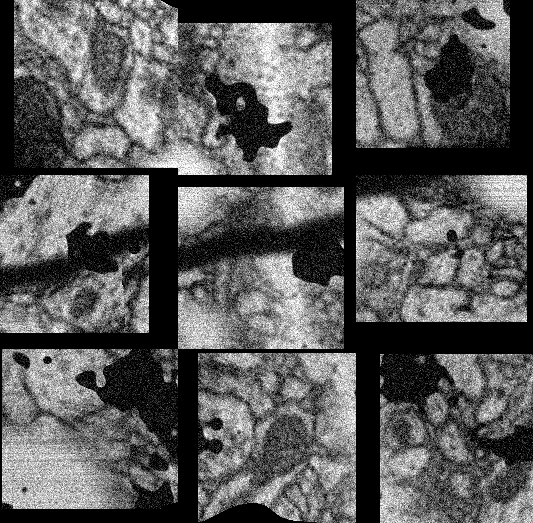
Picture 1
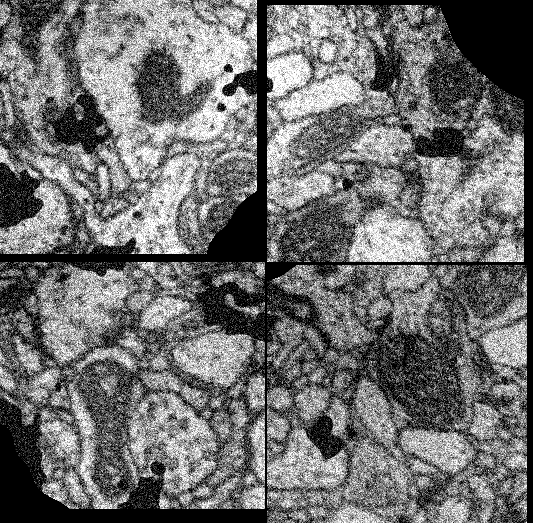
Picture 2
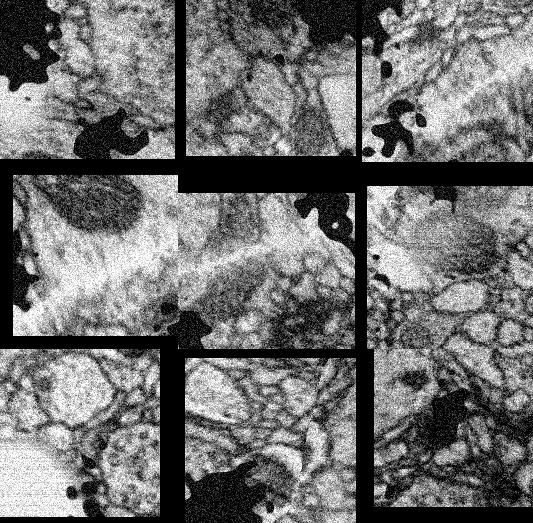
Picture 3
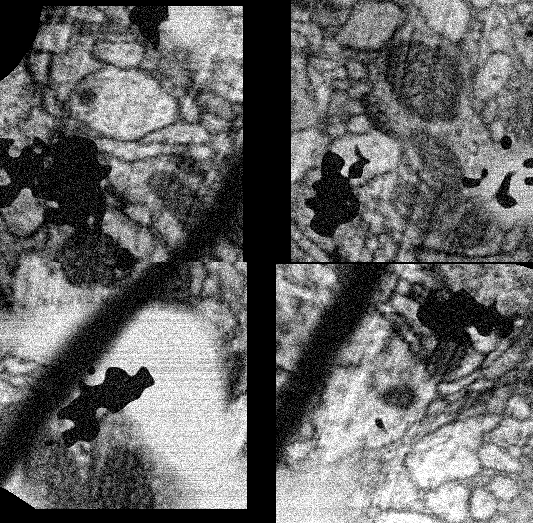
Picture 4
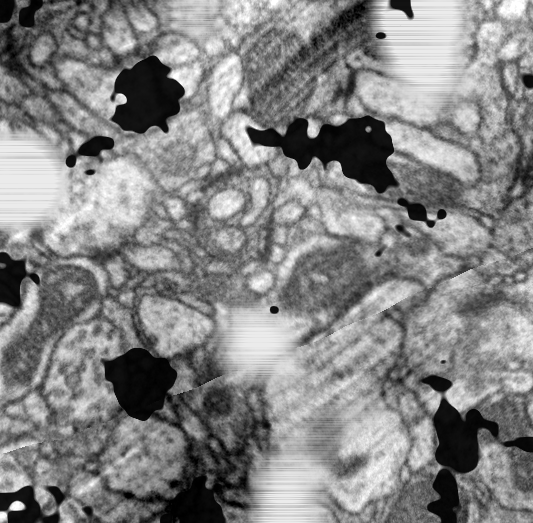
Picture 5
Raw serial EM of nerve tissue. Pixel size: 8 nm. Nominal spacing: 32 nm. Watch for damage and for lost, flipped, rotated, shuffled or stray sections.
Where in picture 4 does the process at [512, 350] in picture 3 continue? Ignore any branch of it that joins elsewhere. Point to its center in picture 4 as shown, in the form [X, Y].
[495, 456]

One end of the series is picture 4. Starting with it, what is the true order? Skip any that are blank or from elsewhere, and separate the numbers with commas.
4, 3, 2, 5, 1

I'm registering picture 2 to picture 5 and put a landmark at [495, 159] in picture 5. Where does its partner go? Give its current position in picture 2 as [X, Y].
[363, 67]

